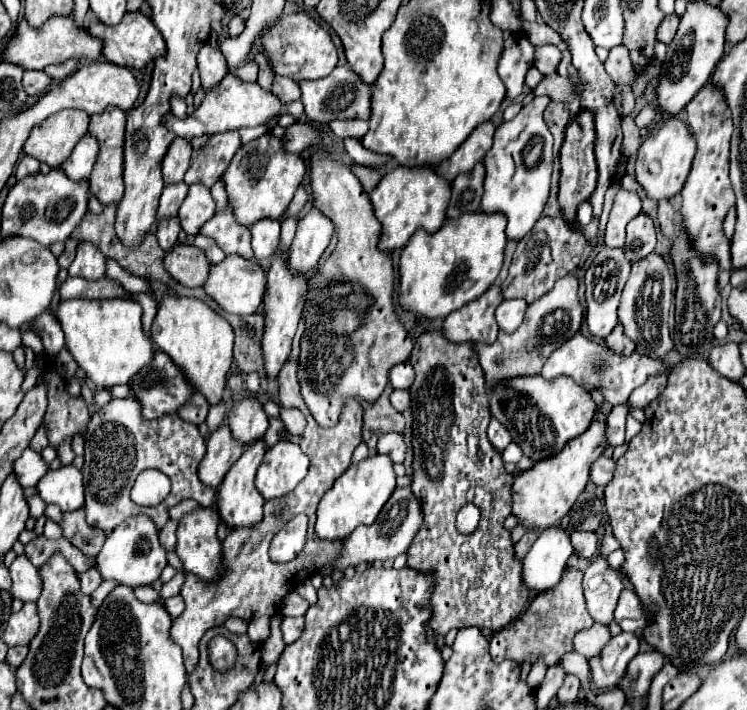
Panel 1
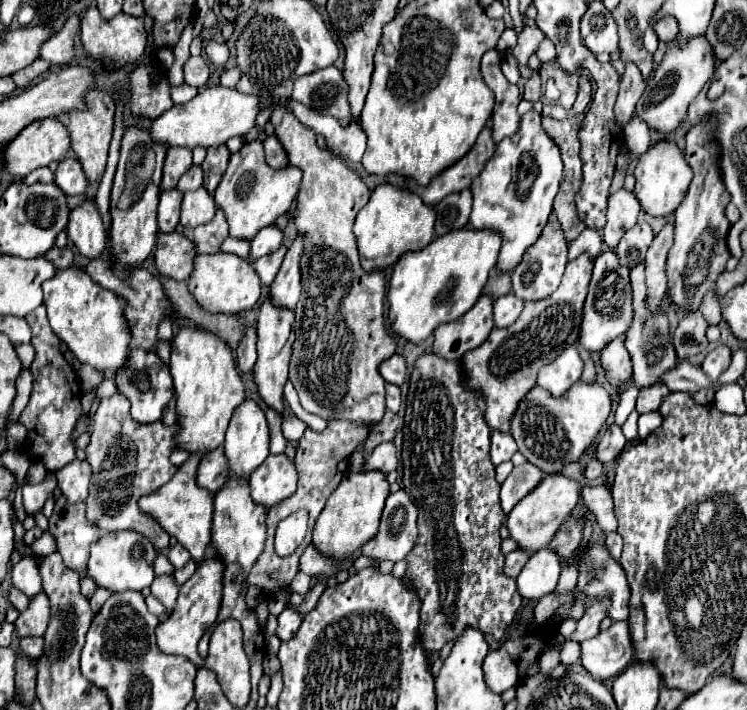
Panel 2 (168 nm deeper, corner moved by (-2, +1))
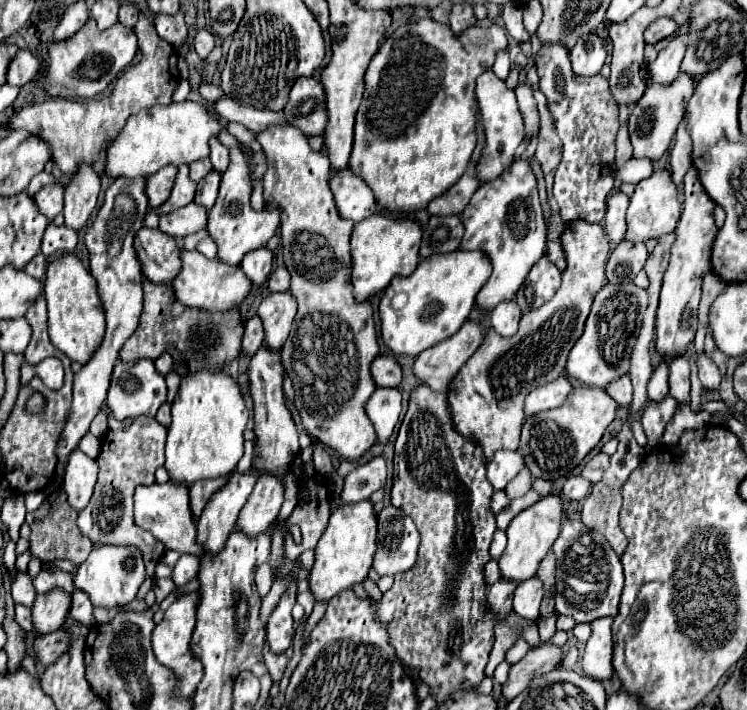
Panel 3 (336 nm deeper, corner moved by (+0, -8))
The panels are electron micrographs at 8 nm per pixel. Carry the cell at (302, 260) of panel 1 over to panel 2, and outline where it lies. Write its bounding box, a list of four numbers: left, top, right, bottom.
[269,236,303,310]

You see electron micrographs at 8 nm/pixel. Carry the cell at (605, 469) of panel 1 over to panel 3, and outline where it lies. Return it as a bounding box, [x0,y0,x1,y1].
[563,475,591,501]

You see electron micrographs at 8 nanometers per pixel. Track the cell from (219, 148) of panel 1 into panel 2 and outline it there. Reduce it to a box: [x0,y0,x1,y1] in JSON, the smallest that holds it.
[201,146,229,192]

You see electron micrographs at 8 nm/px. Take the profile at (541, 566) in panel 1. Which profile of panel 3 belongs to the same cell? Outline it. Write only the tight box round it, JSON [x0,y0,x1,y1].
[513,575,545,619]

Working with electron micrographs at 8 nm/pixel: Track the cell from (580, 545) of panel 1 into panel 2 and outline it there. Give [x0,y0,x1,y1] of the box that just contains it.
[553,560,577,594]

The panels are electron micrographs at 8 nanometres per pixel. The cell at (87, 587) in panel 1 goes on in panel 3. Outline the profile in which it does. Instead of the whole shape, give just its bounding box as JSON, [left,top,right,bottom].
[69,589,95,627]

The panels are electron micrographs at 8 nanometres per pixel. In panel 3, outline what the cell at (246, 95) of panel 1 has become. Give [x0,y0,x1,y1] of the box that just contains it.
[105,101,227,177]

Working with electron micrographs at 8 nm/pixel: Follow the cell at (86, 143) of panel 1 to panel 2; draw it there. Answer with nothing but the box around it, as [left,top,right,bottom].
[55,158,87,196]

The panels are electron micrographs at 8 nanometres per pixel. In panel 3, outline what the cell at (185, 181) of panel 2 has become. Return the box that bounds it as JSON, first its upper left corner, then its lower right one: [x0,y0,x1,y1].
[189,159,211,183]

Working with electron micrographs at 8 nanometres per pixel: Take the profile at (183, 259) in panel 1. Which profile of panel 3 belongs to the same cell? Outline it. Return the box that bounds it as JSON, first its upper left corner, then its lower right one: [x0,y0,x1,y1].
[135,227,181,283]

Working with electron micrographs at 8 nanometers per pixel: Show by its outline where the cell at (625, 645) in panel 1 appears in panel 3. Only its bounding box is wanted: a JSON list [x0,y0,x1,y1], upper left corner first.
[581,619,613,681]

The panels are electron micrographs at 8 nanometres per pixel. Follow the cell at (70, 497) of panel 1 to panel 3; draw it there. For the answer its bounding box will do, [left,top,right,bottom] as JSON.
[63,449,97,511]

